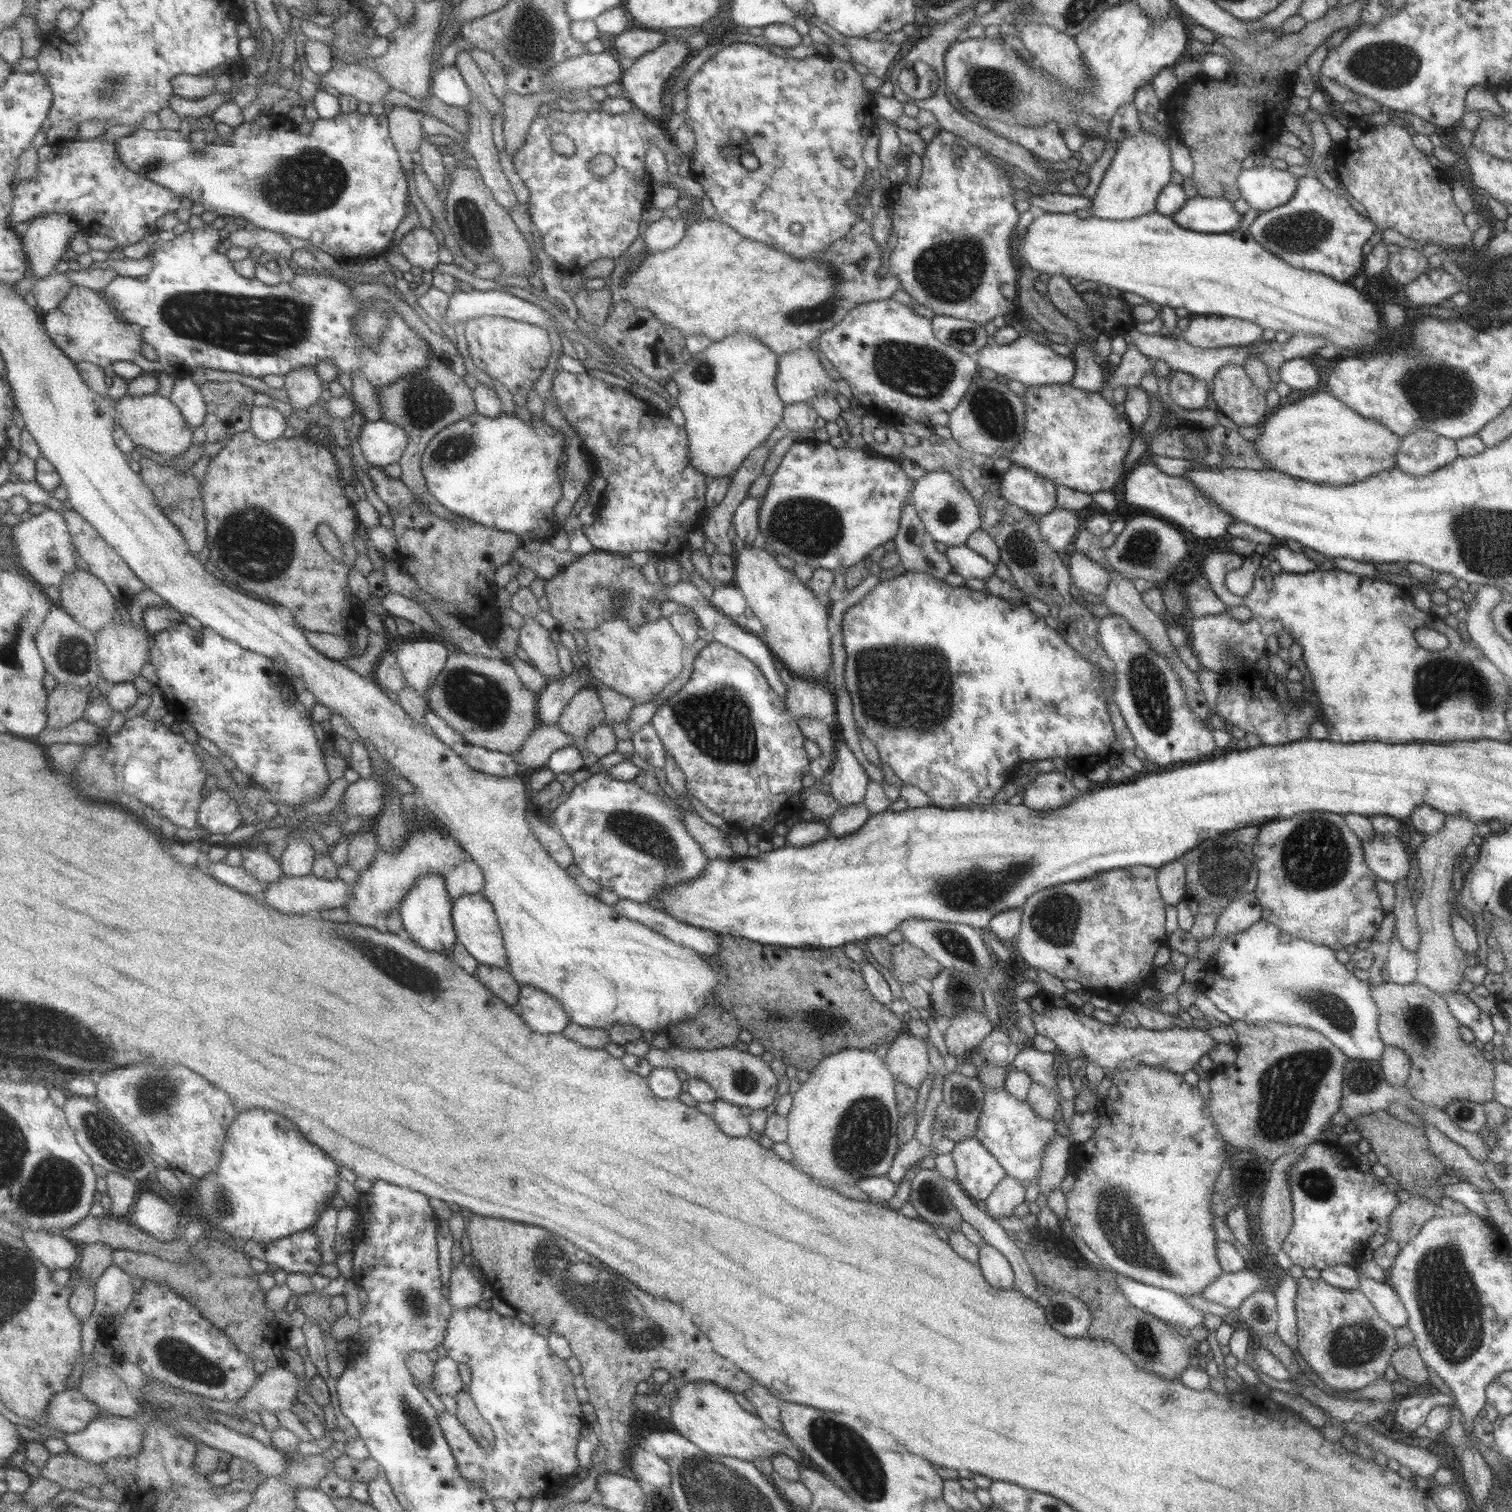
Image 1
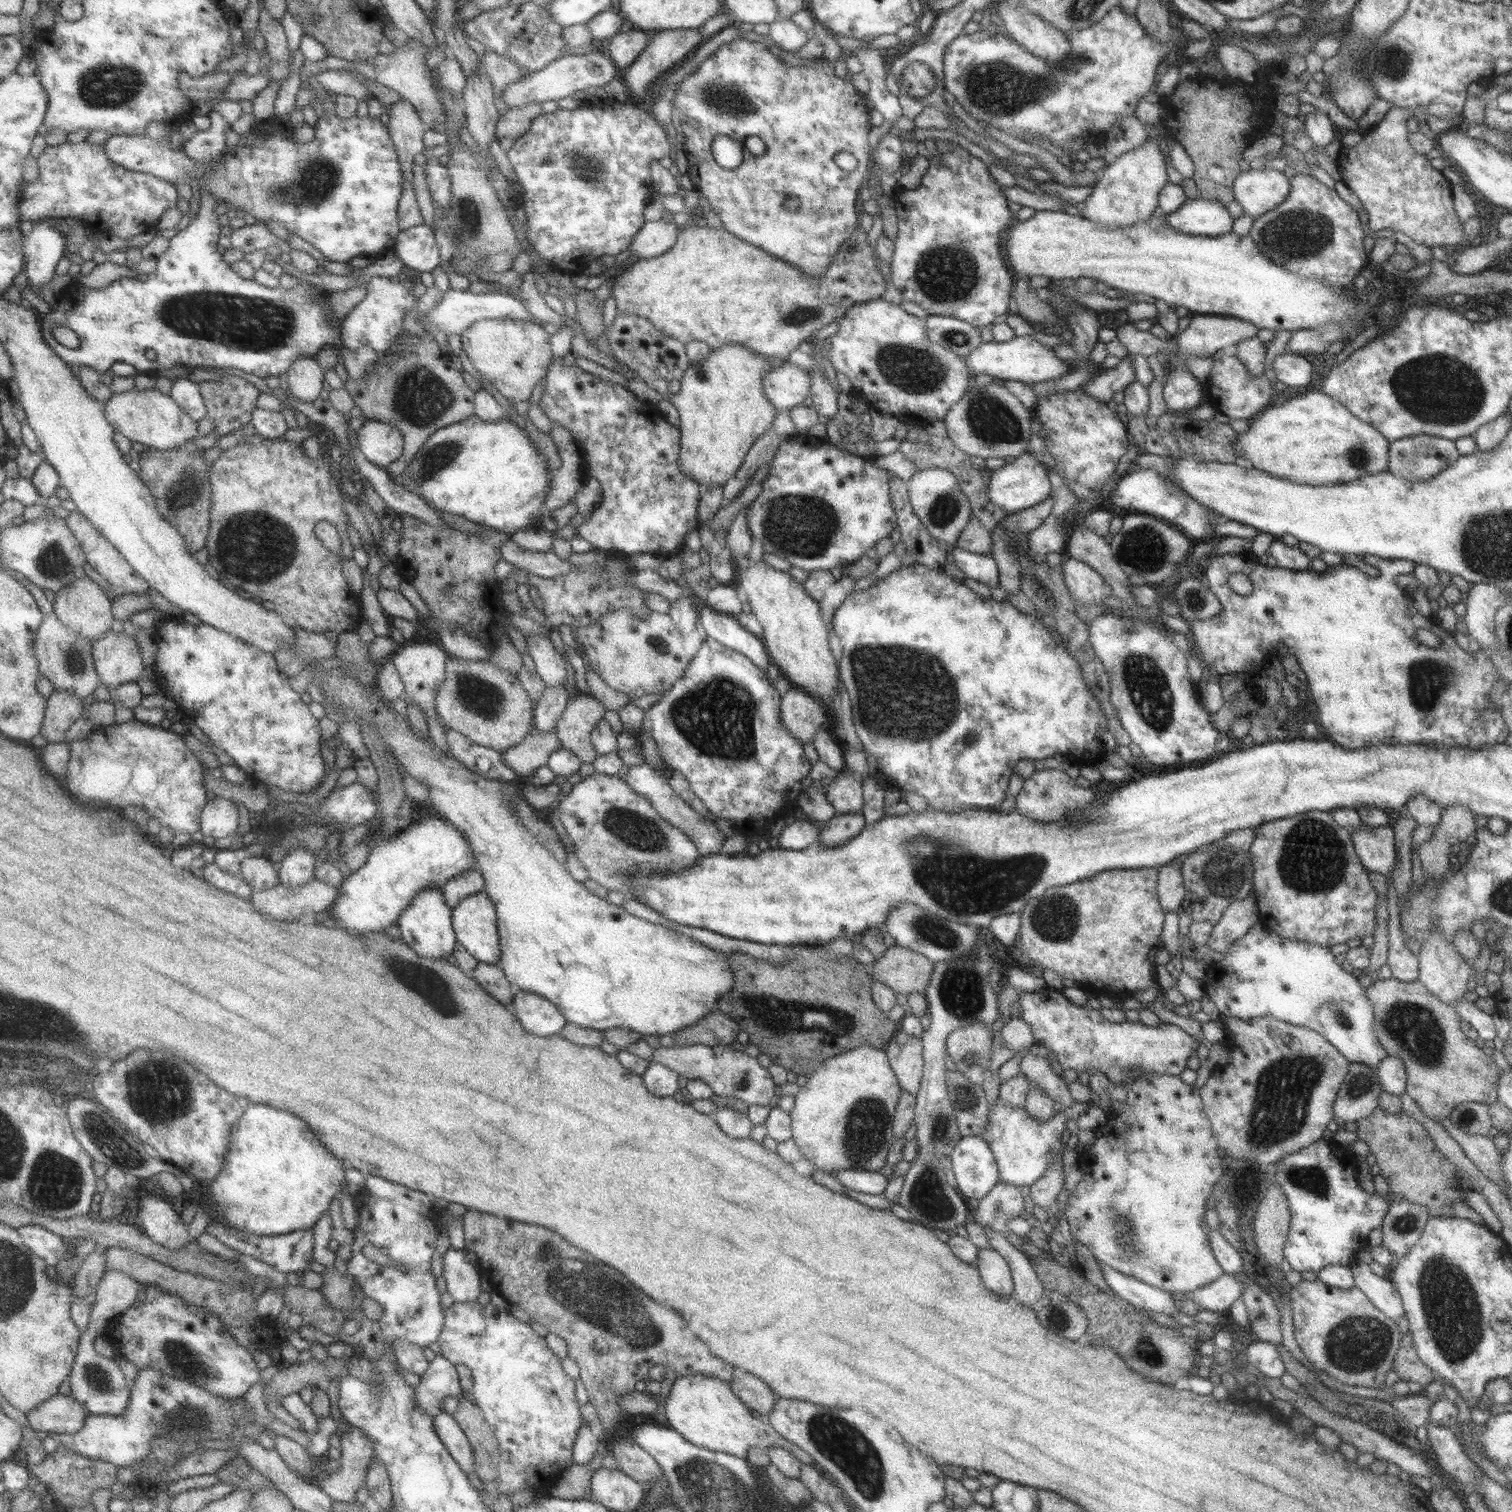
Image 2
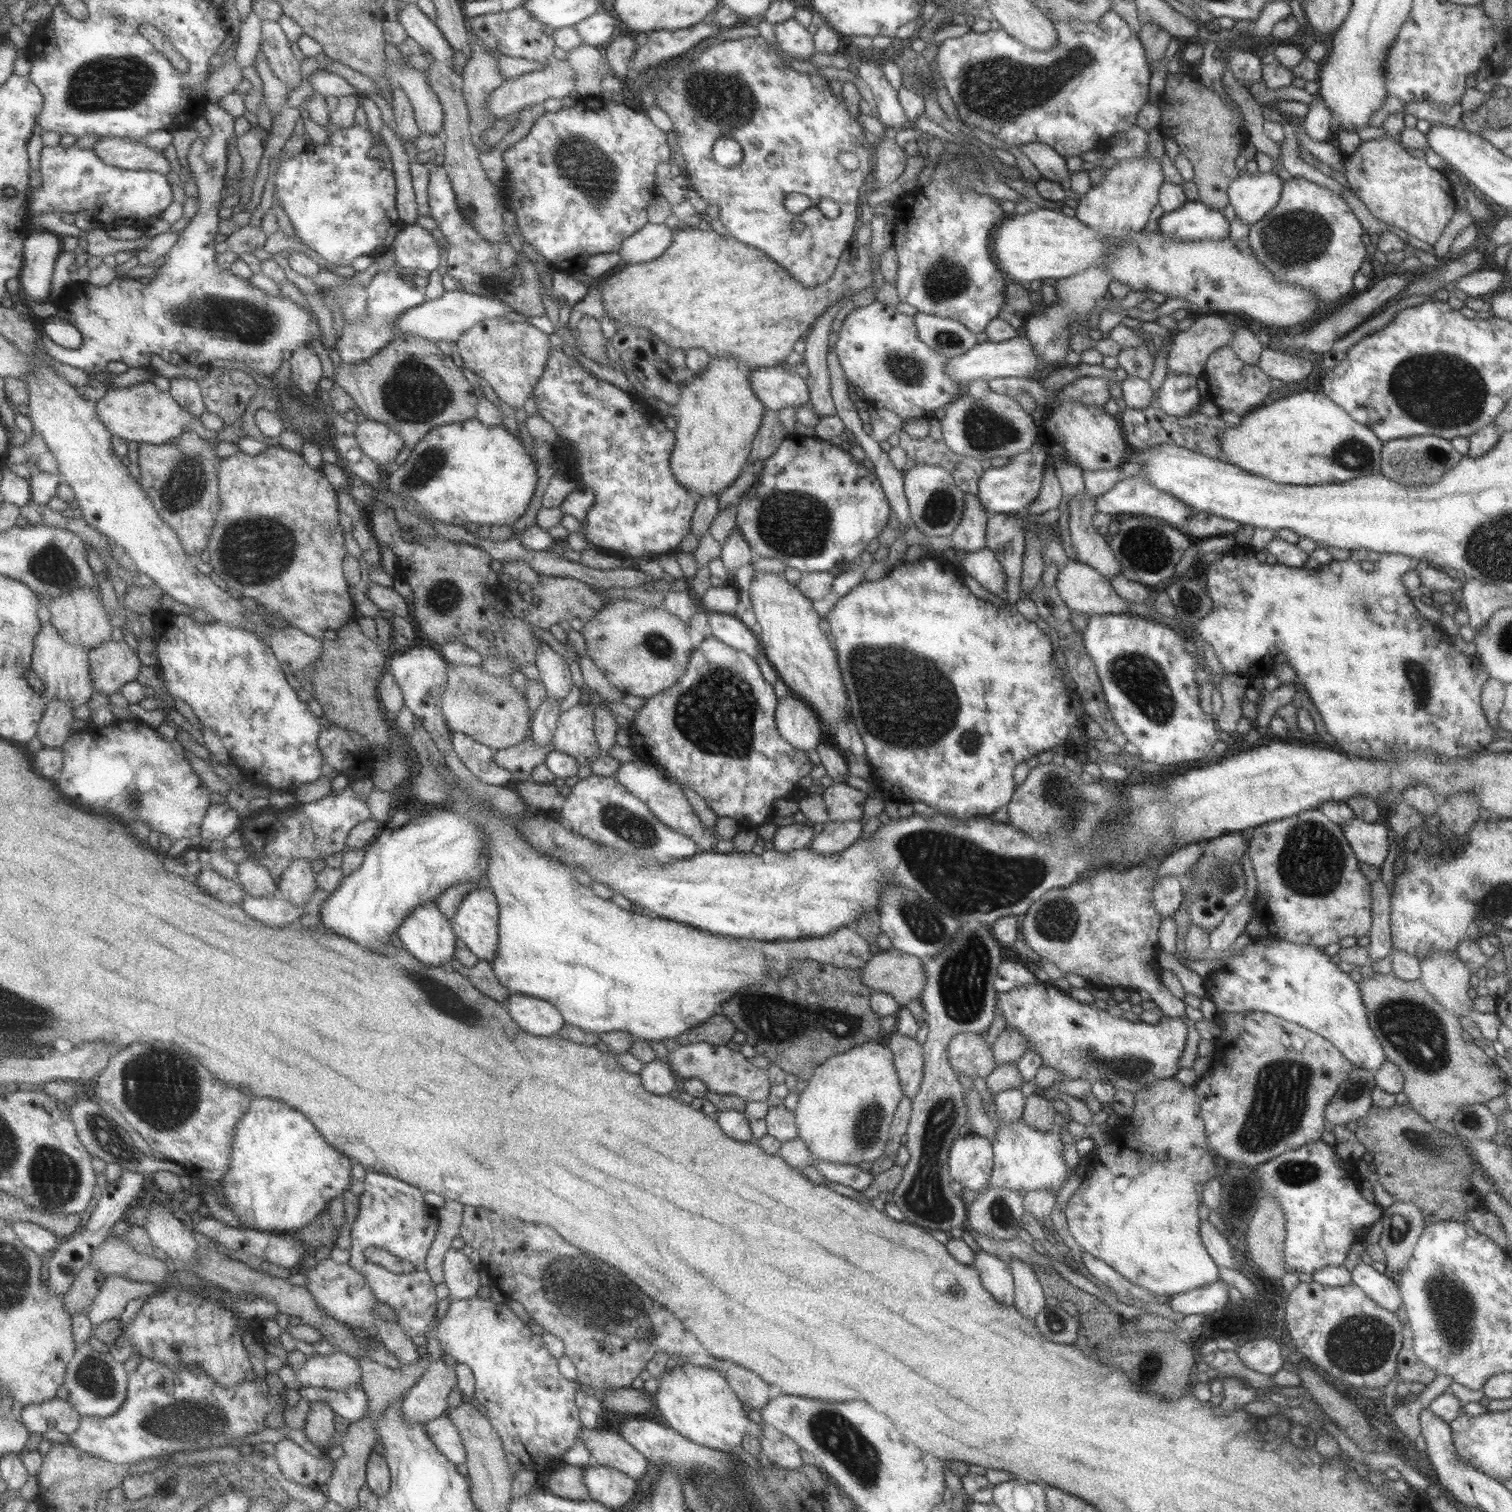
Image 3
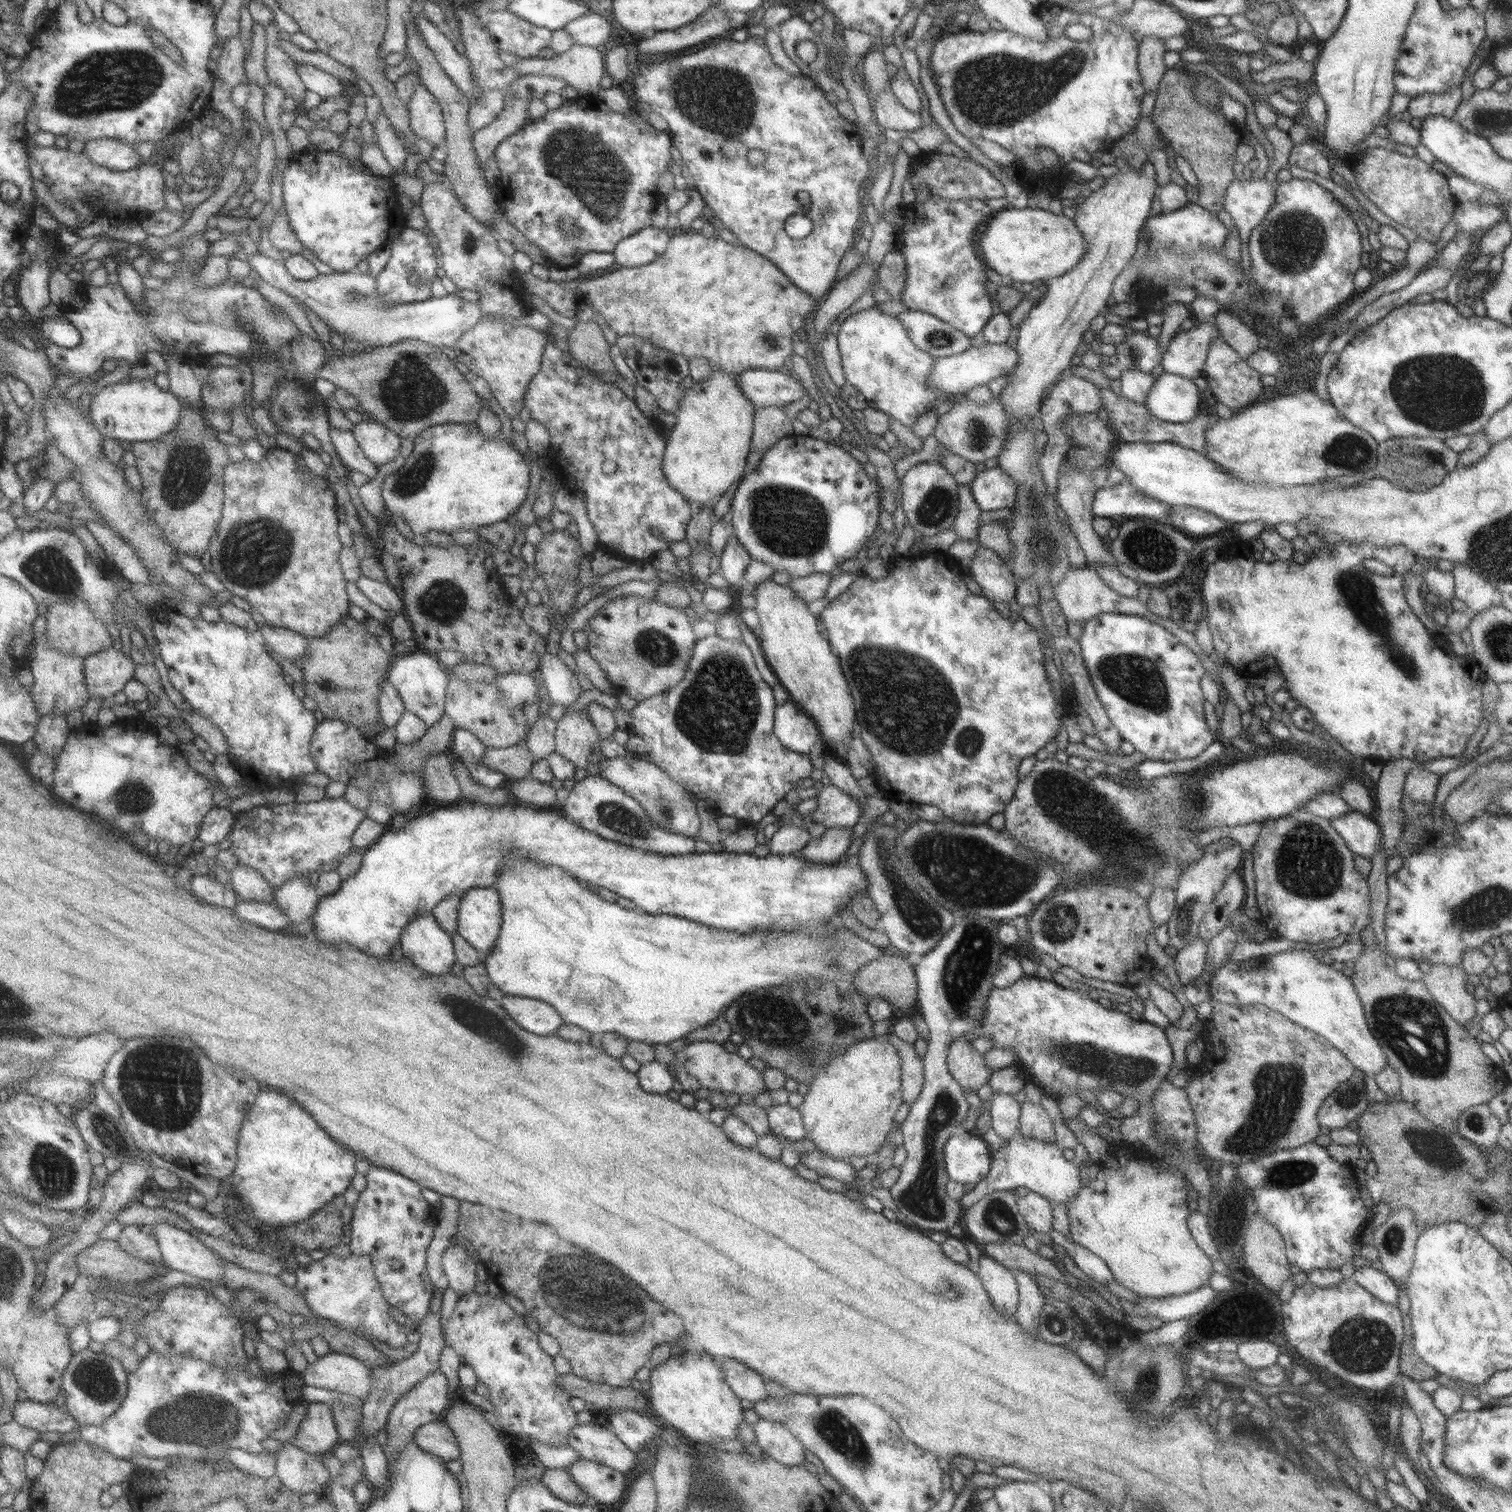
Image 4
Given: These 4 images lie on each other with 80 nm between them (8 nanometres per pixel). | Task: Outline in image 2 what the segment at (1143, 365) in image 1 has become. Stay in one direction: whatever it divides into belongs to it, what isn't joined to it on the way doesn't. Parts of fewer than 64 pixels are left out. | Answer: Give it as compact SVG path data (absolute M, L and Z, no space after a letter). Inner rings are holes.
M1128 353L1118 365L1102 370L1092 377L1093 380L1087 380L1079 390L1099 402L1107 403L1113 393L1122 392L1127 384L1135 381L1135 375L1128 361Z

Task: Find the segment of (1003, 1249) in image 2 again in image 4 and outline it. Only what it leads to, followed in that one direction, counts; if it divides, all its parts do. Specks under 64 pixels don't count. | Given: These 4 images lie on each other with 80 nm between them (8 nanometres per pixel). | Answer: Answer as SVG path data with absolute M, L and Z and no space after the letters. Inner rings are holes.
M1023 1272L1014 1274L1017 1284L1019 1302L1016 1306L1014 1320L1027 1334L1038 1334L1038 1316L1045 1304L1045 1293L1034 1282L1033 1276Z

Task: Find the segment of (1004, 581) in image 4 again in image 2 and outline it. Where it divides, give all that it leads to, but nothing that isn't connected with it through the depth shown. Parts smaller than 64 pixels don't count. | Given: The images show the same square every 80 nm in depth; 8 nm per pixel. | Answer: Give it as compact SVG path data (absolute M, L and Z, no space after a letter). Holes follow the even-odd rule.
M962 548L949 549L949 553L953 555L955 565L965 577L973 578L989 588L999 586L998 568L990 554L975 553Z

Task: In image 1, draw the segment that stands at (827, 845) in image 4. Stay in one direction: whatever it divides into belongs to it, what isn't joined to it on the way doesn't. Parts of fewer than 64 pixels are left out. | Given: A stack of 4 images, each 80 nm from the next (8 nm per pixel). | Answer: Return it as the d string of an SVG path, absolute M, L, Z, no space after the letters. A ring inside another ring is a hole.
M863 802L843 808L839 808L832 817L824 820L828 828L829 837L845 836L859 830L869 818Z

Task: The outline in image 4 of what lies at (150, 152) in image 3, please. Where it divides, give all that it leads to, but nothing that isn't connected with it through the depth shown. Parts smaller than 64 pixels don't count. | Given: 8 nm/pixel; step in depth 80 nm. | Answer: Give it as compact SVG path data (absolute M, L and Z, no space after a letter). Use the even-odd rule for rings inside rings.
M111 138L88 140L82 152L95 164L117 171L141 167L145 161L137 154L135 145L133 147L133 144L125 144Z

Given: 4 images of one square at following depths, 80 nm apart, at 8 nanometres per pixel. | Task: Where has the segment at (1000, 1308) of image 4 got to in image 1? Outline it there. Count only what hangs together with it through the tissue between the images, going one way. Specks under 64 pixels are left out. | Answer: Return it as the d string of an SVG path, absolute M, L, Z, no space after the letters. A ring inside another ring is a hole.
M983 1244L978 1248L978 1260L975 1262L981 1270L987 1285L1000 1290L1014 1288L1014 1275L1008 1261L994 1247Z

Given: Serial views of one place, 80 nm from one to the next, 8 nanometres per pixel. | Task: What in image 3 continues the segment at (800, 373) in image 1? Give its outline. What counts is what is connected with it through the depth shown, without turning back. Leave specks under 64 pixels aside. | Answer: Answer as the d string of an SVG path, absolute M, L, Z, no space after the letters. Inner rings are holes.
M783 364L755 368L747 378L753 395L767 410L777 413L779 408L799 407L810 400L806 380Z

